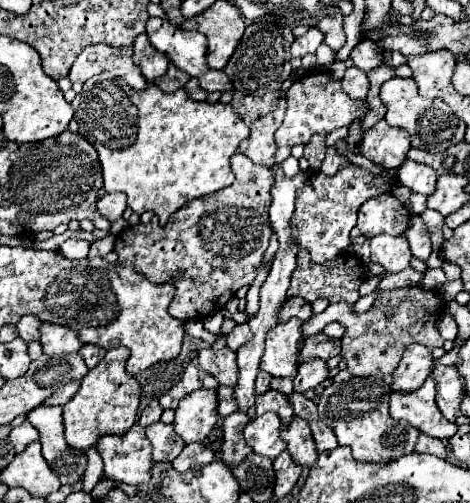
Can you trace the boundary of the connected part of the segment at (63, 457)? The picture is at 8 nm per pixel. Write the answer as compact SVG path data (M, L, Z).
M37 406L27 414L27 420L41 432L43 458L57 474L61 484L75 484L85 472L87 458L81 450L67 446L61 412L61 406Z

